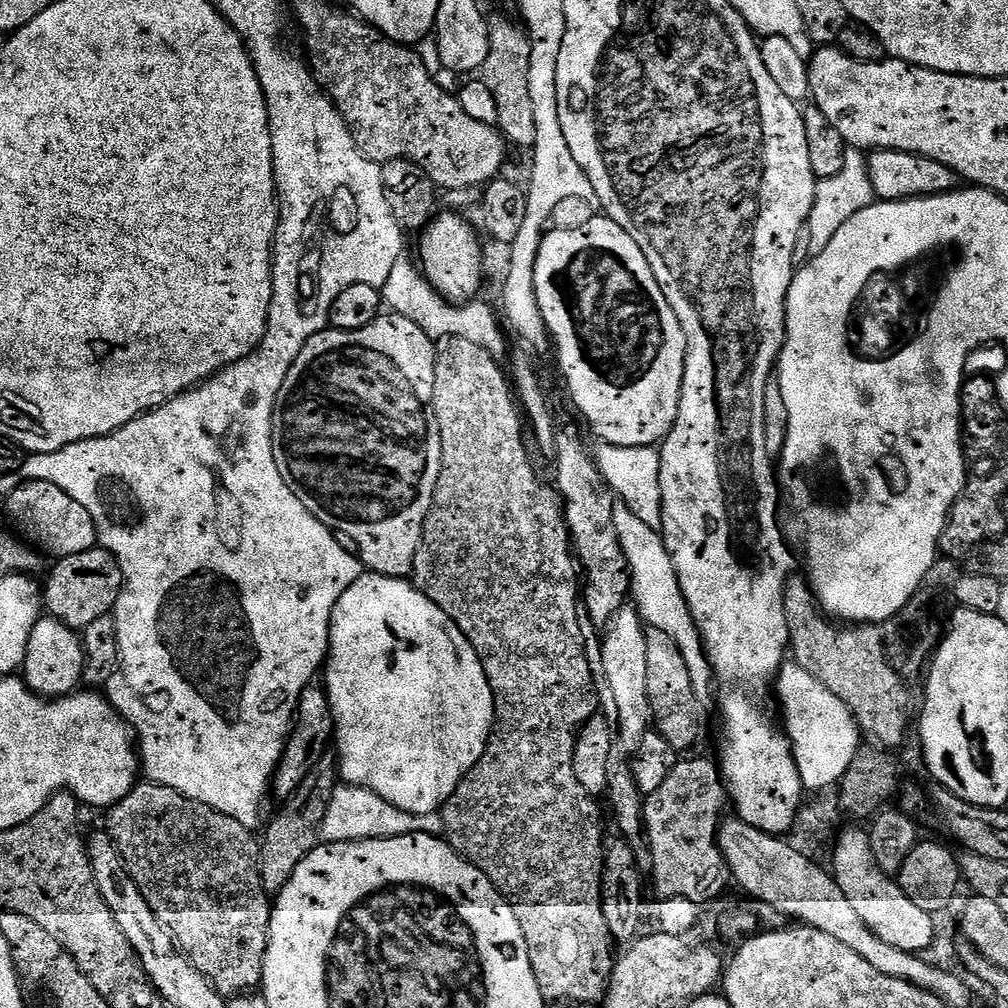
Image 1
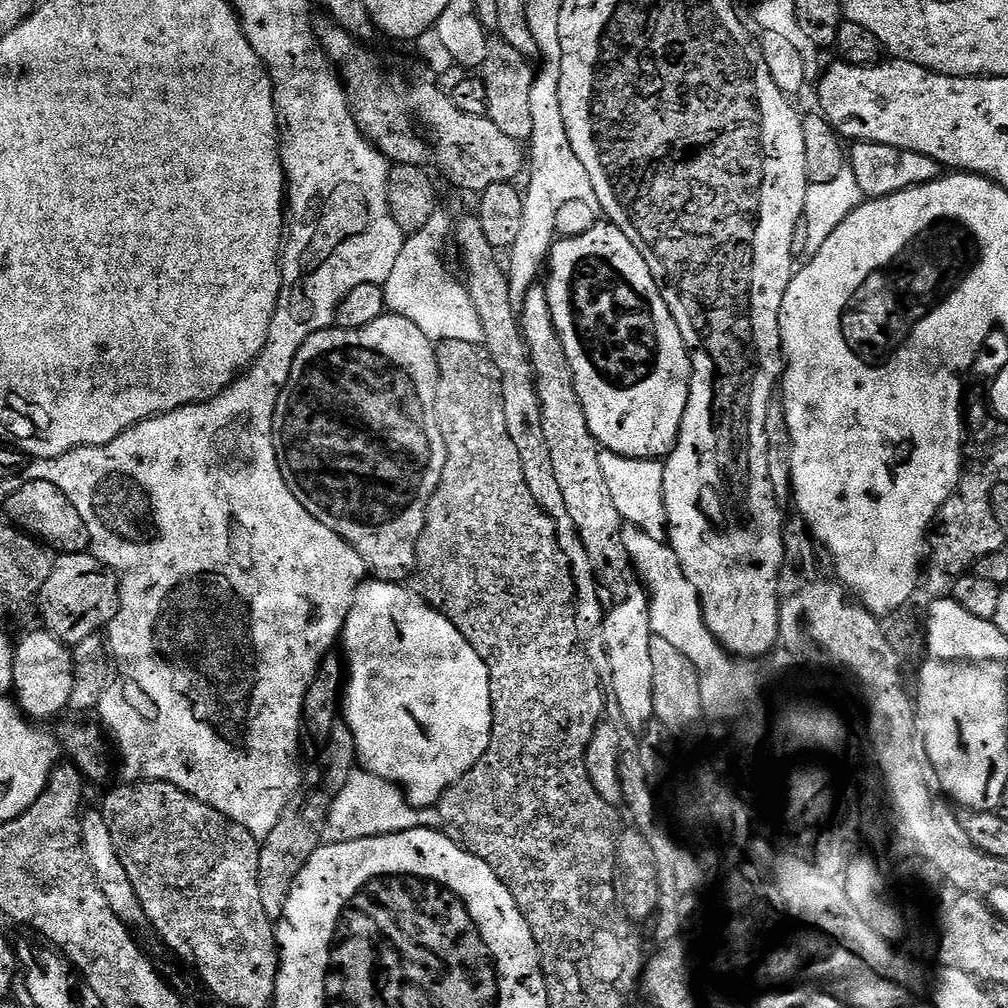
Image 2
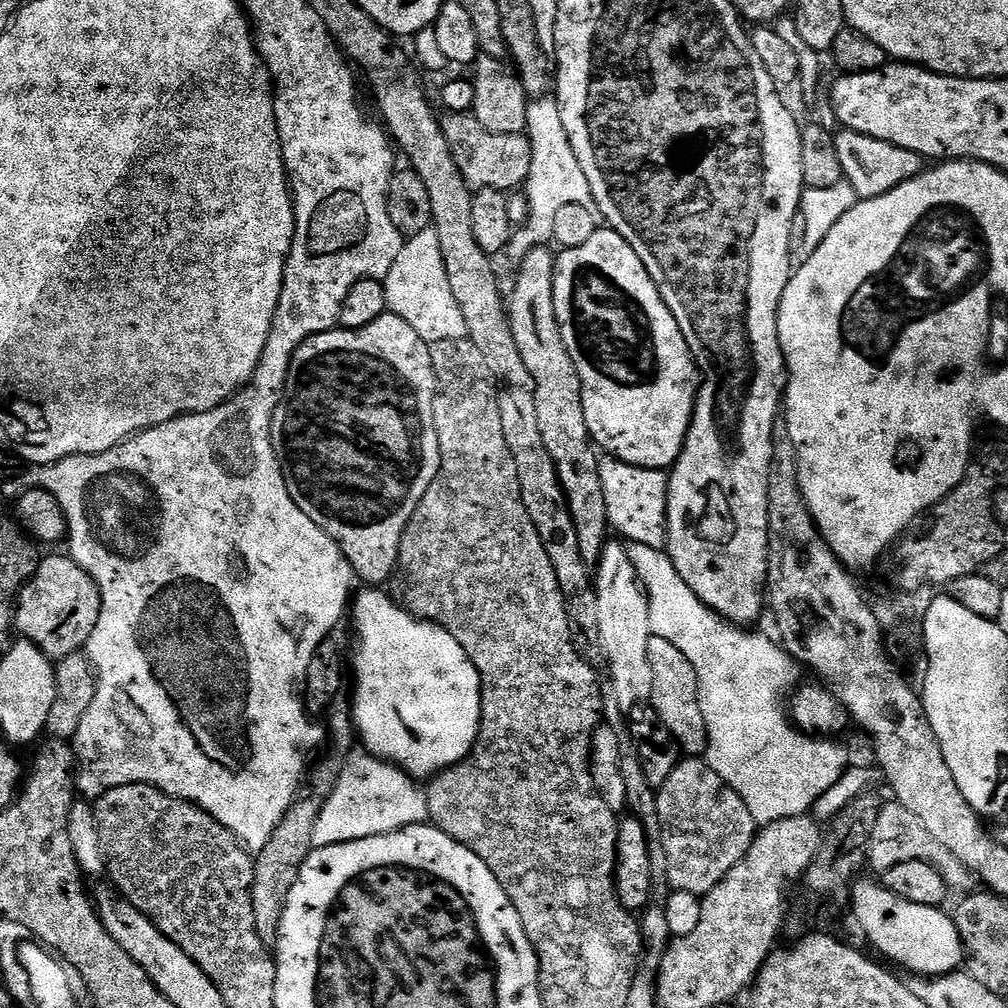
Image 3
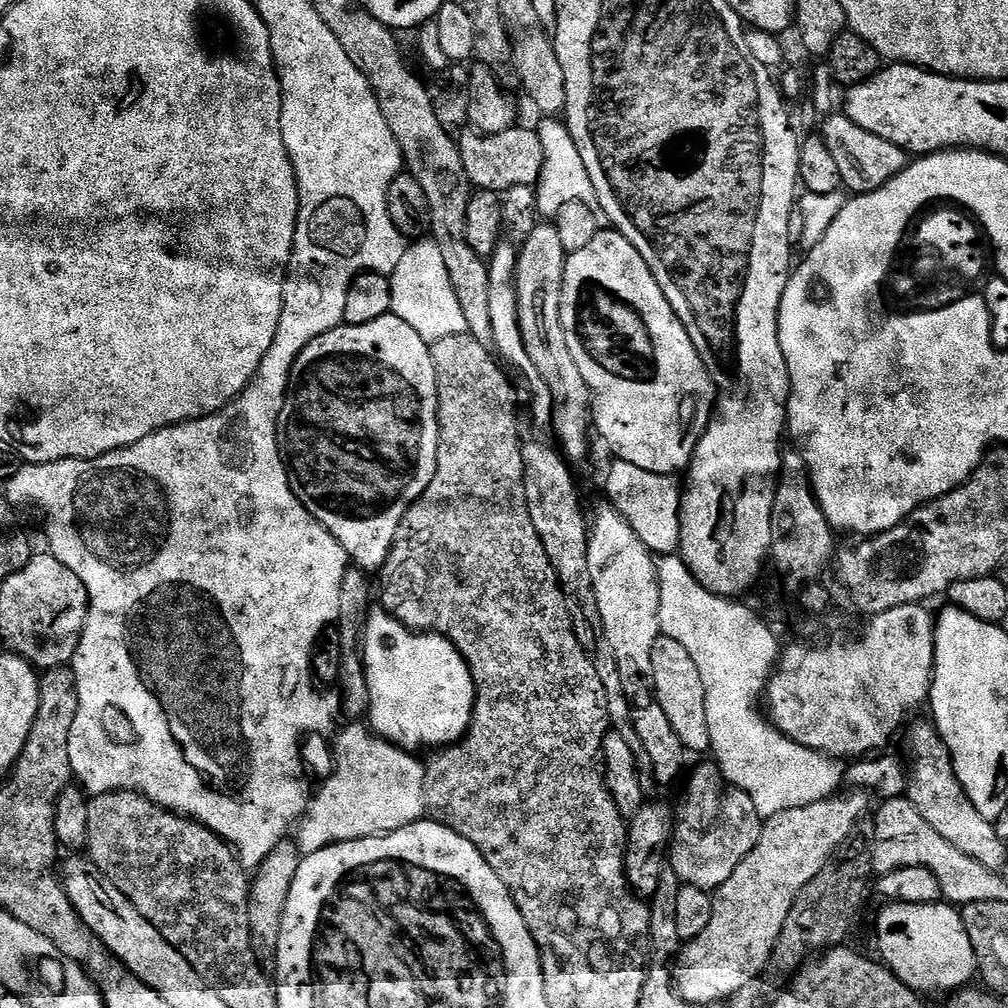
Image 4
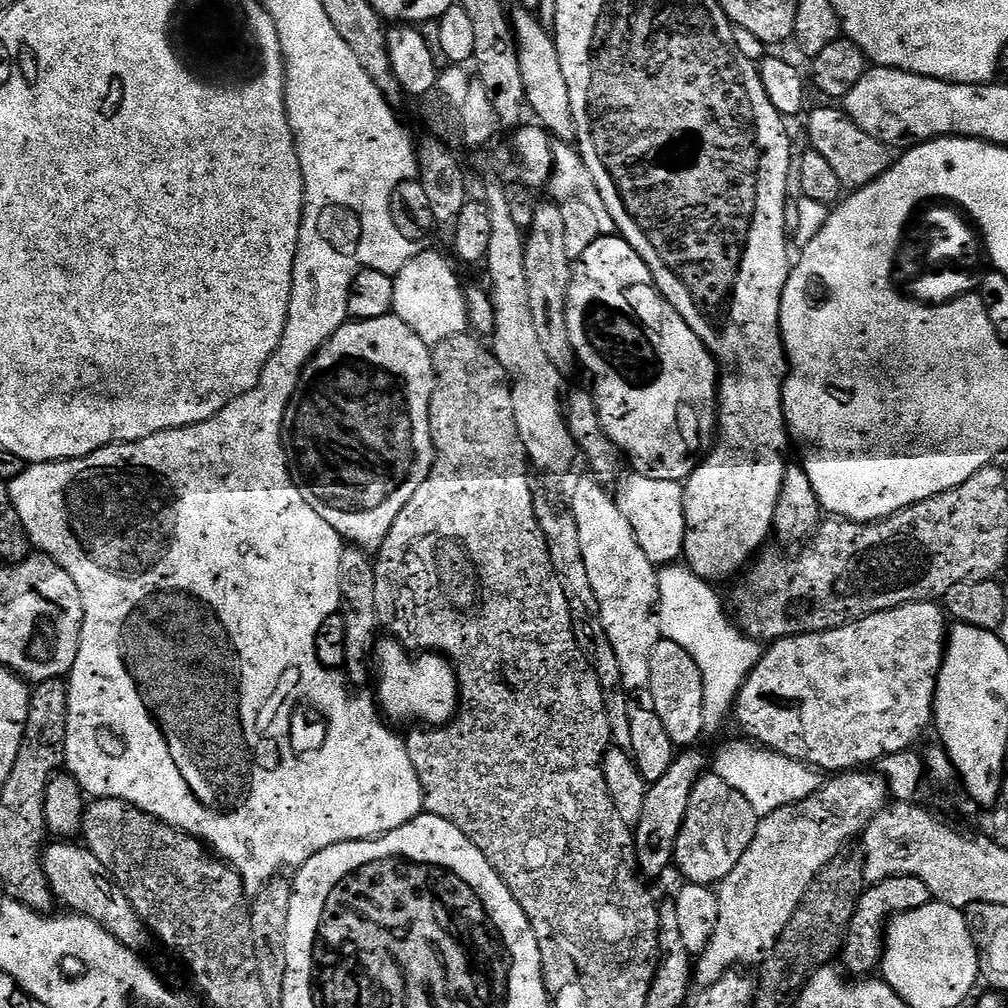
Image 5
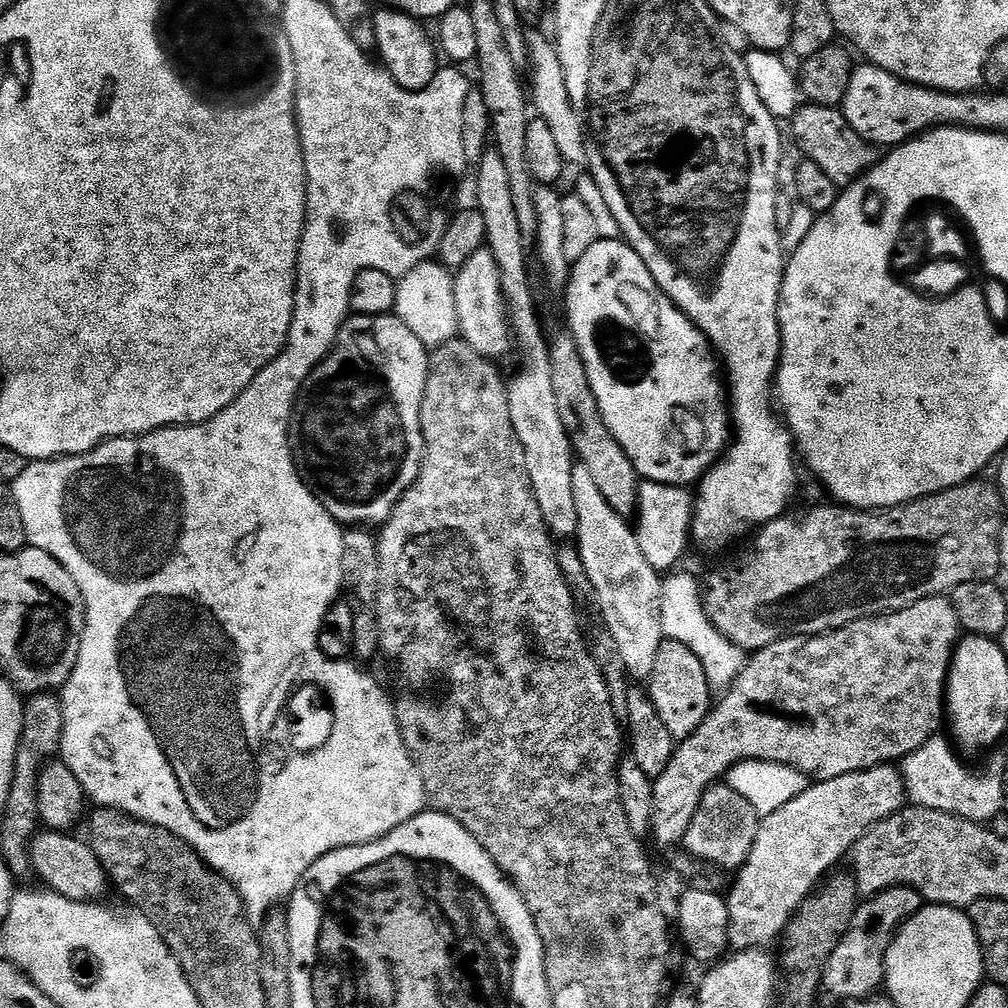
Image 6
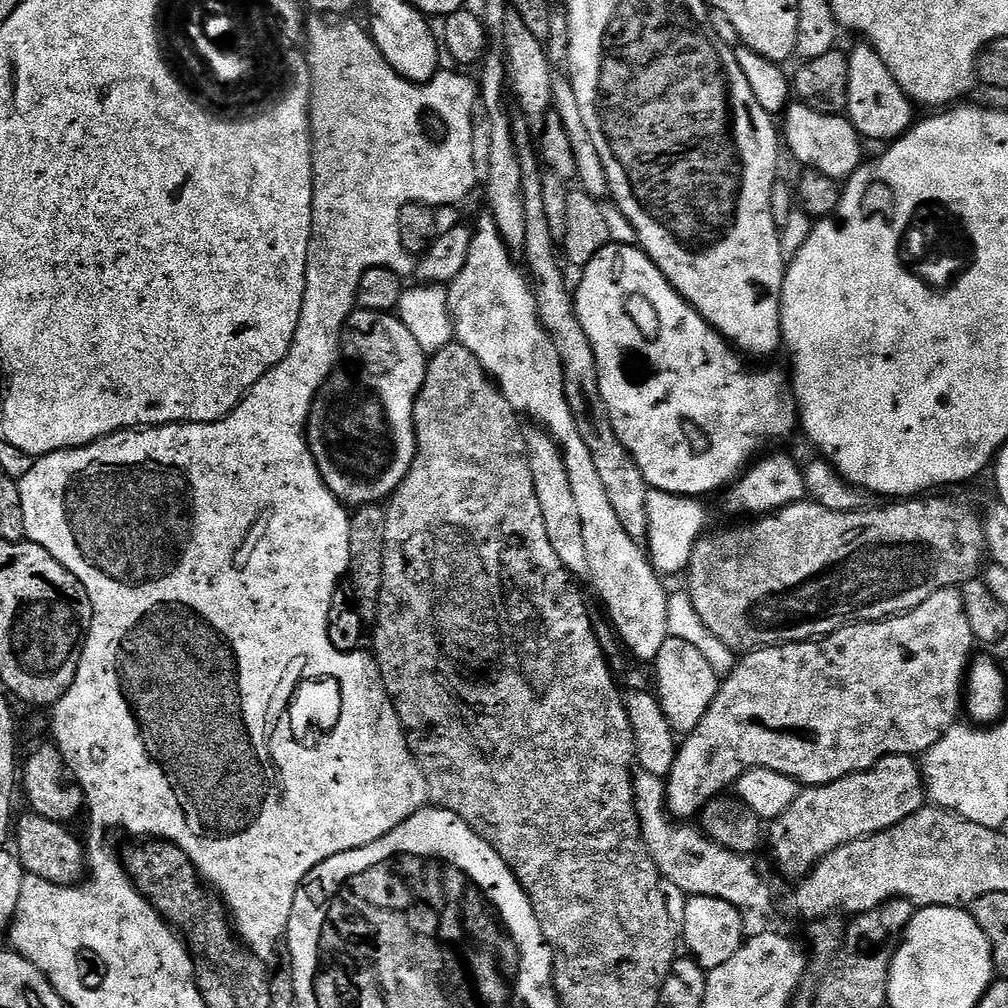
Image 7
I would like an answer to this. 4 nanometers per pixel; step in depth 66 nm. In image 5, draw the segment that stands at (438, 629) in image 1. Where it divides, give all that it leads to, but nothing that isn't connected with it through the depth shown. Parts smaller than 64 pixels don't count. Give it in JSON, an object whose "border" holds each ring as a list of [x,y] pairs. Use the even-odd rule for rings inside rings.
{"border":[[[380,638],[376,641],[374,676],[380,679],[378,704],[389,721],[416,720],[412,722],[443,726],[456,714],[460,683],[456,681],[452,665],[439,654],[420,654],[414,658],[413,653],[396,640]]]}

